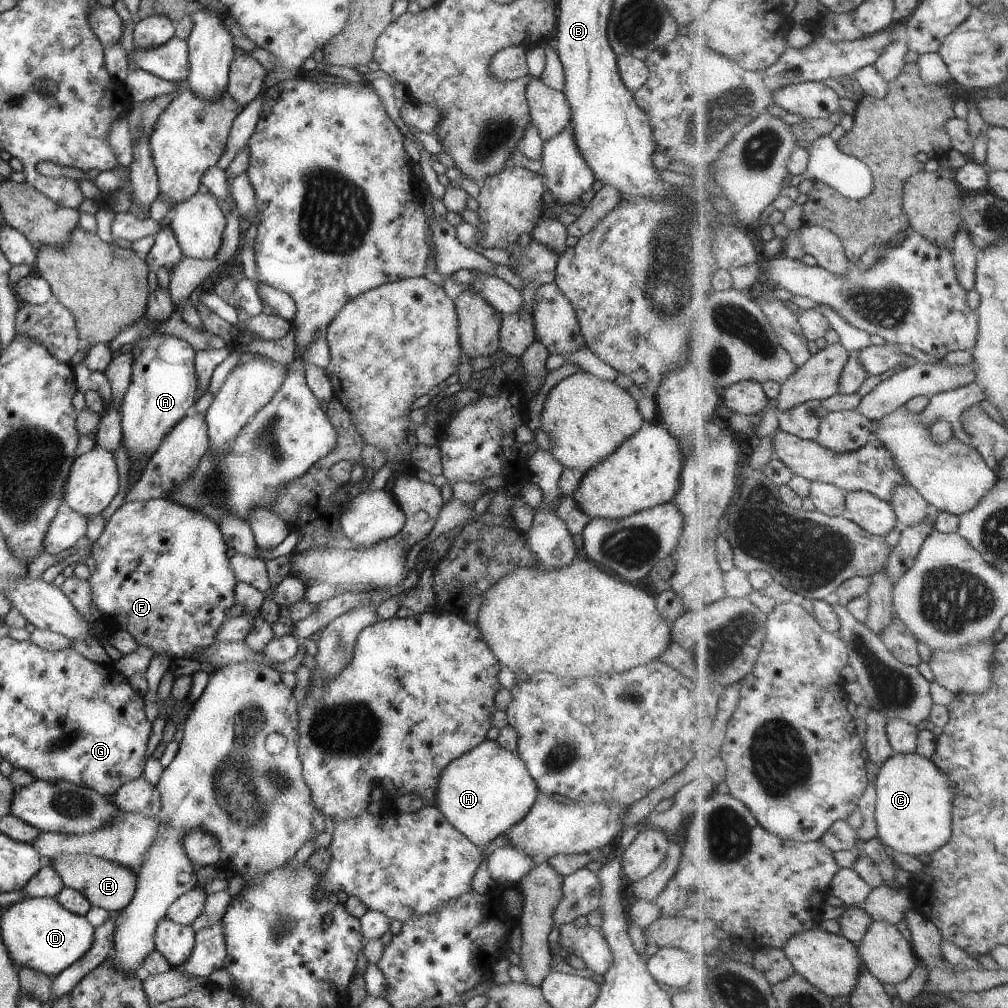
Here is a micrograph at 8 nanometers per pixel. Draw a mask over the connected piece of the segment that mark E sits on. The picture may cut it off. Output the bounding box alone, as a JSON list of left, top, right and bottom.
[47,854,137,913]

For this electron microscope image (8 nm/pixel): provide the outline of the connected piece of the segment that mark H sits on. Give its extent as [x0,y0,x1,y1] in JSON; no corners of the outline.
[432,738,540,847]

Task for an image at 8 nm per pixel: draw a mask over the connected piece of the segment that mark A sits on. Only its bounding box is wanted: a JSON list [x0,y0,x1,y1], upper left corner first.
[108,318,196,468]

